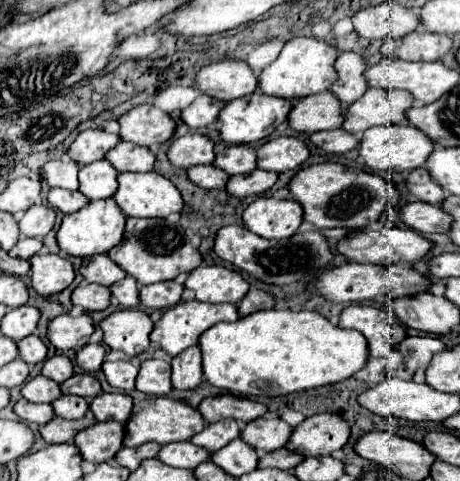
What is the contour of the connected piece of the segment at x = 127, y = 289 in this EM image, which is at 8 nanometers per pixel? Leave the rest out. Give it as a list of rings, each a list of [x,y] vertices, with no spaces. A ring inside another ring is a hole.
[[[126,276],[124,280],[112,284],[110,290],[124,308],[136,308],[140,304],[140,284],[132,276]]]

